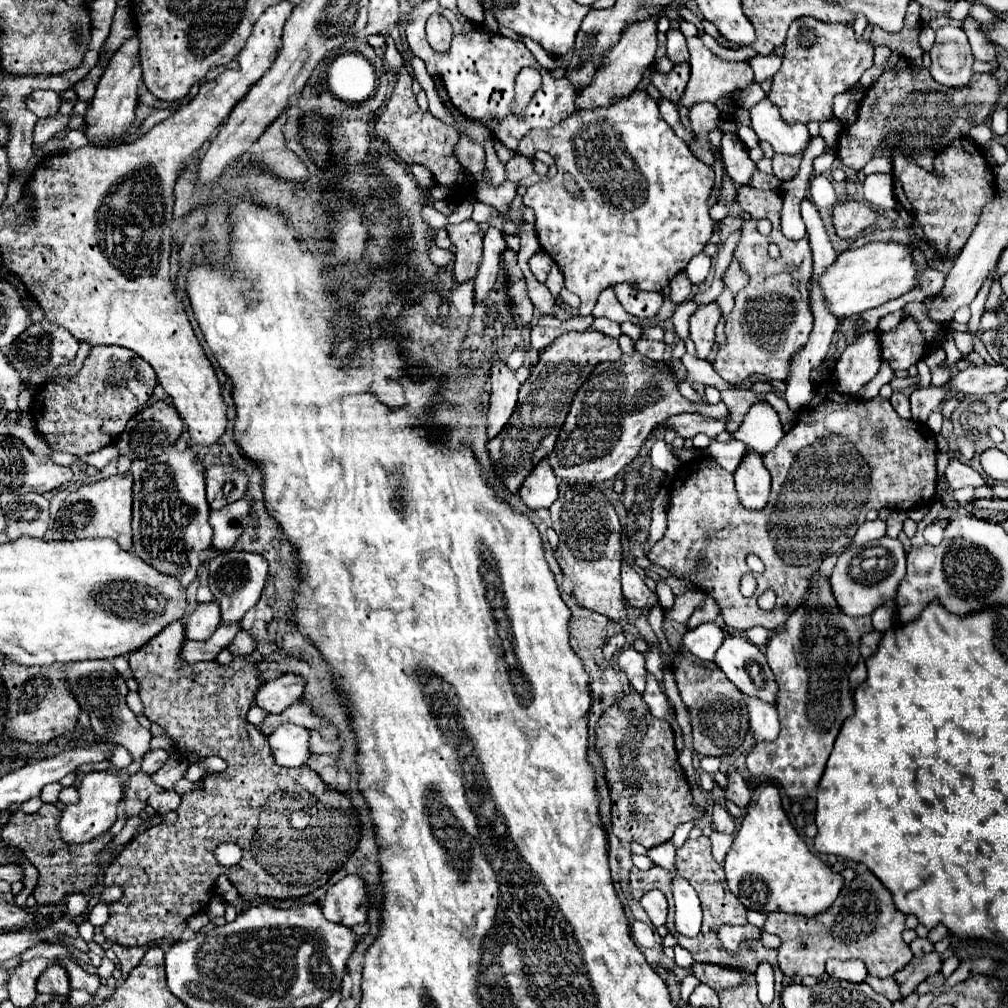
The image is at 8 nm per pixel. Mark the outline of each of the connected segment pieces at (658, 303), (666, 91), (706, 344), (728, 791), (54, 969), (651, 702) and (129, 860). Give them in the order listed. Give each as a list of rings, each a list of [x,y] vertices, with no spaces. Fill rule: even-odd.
[[[616,285],[614,293],[618,297],[618,301],[622,303],[622,307],[640,317],[640,319],[652,319],[658,315],[660,307],[662,307],[662,295],[660,293],[648,293],[648,291],[640,291],[632,285]]]
[[[678,63],[678,65],[674,65],[674,69],[668,75],[654,71],[652,83],[658,87],[662,97],[678,103],[678,99],[682,97],[682,91],[686,89],[688,75],[690,75],[690,65],[688,63]]]
[[[710,303],[706,307],[698,307],[698,311],[690,317],[690,339],[696,345],[696,357],[708,359],[712,347],[714,347],[714,329],[720,321],[722,313],[716,303]]]
[[[730,773],[728,777],[728,787],[722,791],[726,799],[732,799],[740,809],[744,809],[750,801],[750,787],[748,787],[748,781],[738,773]]]
[[[52,963],[52,967],[46,967],[42,975],[36,981],[38,993],[48,993],[48,995],[68,995],[70,985],[68,985],[68,975],[66,969],[60,967],[58,963]]]
[[[648,675],[648,683],[646,683],[646,691],[644,691],[642,699],[646,701],[646,705],[648,705],[648,709],[650,709],[650,713],[654,717],[672,721],[672,717],[670,717],[670,705],[666,701],[666,695],[660,691],[658,681],[654,679],[654,675]]]
[[[176,621],[176,623],[168,625],[160,635],[156,635],[152,641],[148,641],[142,649],[138,649],[138,651],[134,651],[134,653],[128,655],[128,659],[130,659],[130,669],[132,669],[132,673],[134,673],[134,679],[138,681],[138,695],[140,695],[142,705],[144,705],[144,715],[148,717],[150,723],[158,723],[158,725],[166,731],[166,735],[170,735],[170,737],[174,739],[174,743],[176,743],[180,749],[194,751],[194,753],[198,753],[198,755],[202,755],[202,757],[218,755],[218,757],[226,759],[228,769],[226,769],[224,773],[216,773],[216,775],[212,775],[212,777],[204,777],[204,779],[202,779],[202,787],[198,787],[198,789],[192,791],[192,793],[182,795],[182,803],[180,803],[180,807],[176,809],[176,813],[178,813],[178,821],[176,821],[176,823],[160,823],[160,825],[156,825],[156,827],[144,829],[142,833],[138,833],[138,835],[120,851],[120,855],[114,859],[114,863],[110,863],[110,867],[106,869],[106,873],[104,873],[104,887],[120,885],[120,887],[124,889],[124,895],[122,895],[122,899],[120,899],[118,903],[110,905],[110,919],[108,919],[108,923],[102,927],[102,933],[104,933],[106,939],[112,939],[114,943],[120,943],[120,945],[130,945],[130,947],[134,947],[134,945],[150,945],[150,943],[160,941],[160,939],[166,939],[166,941],[172,941],[172,943],[178,941],[180,935],[182,935],[182,931],[186,929],[186,921],[188,921],[192,915],[200,913],[200,909],[204,909],[204,907],[208,905],[209,897],[211,894],[213,895],[214,892],[213,888],[216,877],[218,877],[220,873],[228,875],[230,883],[232,883],[232,885],[238,889],[238,893],[240,893],[244,899],[248,899],[248,901],[252,901],[252,899],[256,899],[256,897],[268,897],[268,899],[292,899],[292,897],[302,897],[302,895],[304,895],[304,857],[310,857],[310,861],[312,861],[312,857],[328,857],[328,861],[344,861],[344,865],[346,865],[346,861],[348,861],[350,855],[354,853],[354,847],[358,847],[358,843],[362,843],[362,825],[358,823],[358,813],[356,813],[356,809],[354,809],[352,803],[350,803],[350,797],[344,795],[344,793],[338,793],[338,791],[328,789],[328,787],[322,783],[322,779],[318,777],[318,773],[314,773],[312,769],[286,769],[286,767],[278,767],[278,765],[274,763],[272,751],[270,751],[270,747],[268,747],[268,739],[258,731],[256,725],[250,725],[250,723],[246,721],[246,713],[248,713],[250,705],[254,703],[254,695],[256,695],[258,687],[262,685],[262,681],[260,681],[260,673],[262,673],[260,667],[258,667],[258,665],[248,665],[244,657],[236,657],[228,667],[222,667],[222,665],[218,665],[216,661],[184,665],[184,663],[180,661],[180,649],[182,649],[182,643],[184,643],[184,641],[186,641],[186,639],[184,639],[184,623],[182,623],[182,621]],[[228,841],[236,843],[236,845],[242,849],[242,859],[240,859],[236,865],[232,865],[232,867],[222,867],[222,865],[216,861],[216,857],[214,857],[214,849],[216,849],[220,843],[228,843]]]

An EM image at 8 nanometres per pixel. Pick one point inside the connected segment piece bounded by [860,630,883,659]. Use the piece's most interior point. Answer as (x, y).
(869, 642)

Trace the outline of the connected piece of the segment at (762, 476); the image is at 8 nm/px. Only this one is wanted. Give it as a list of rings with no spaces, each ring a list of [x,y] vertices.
[[[750,451],[744,457],[742,465],[734,473],[734,479],[742,507],[750,511],[758,511],[766,507],[770,493],[770,473],[764,467],[762,457],[758,457],[758,453]]]

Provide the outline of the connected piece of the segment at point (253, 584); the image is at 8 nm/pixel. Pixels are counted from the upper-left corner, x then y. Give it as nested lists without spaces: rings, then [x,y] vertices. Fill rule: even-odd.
[[[228,551],[228,553],[220,553],[214,559],[210,559],[210,579],[208,579],[208,583],[210,583],[210,591],[212,591],[214,599],[220,605],[222,623],[242,621],[242,617],[258,603],[266,575],[268,575],[268,563],[262,555]]]

